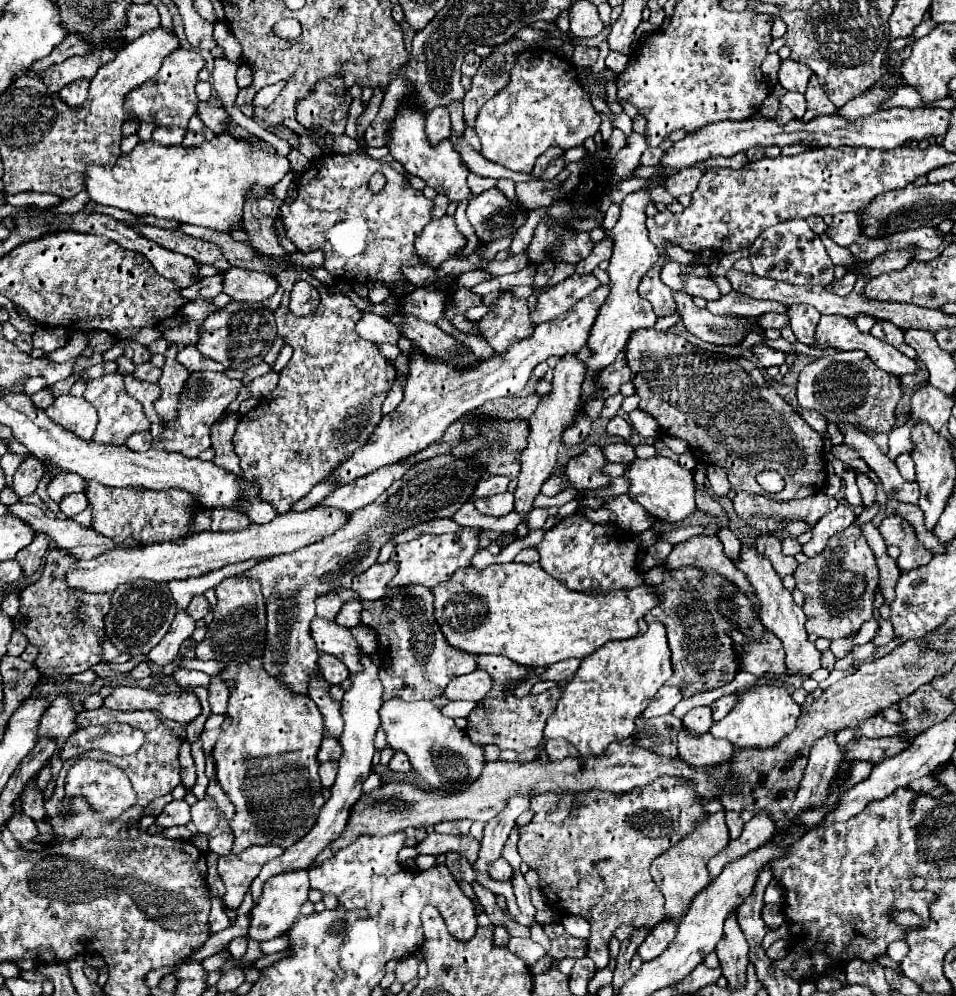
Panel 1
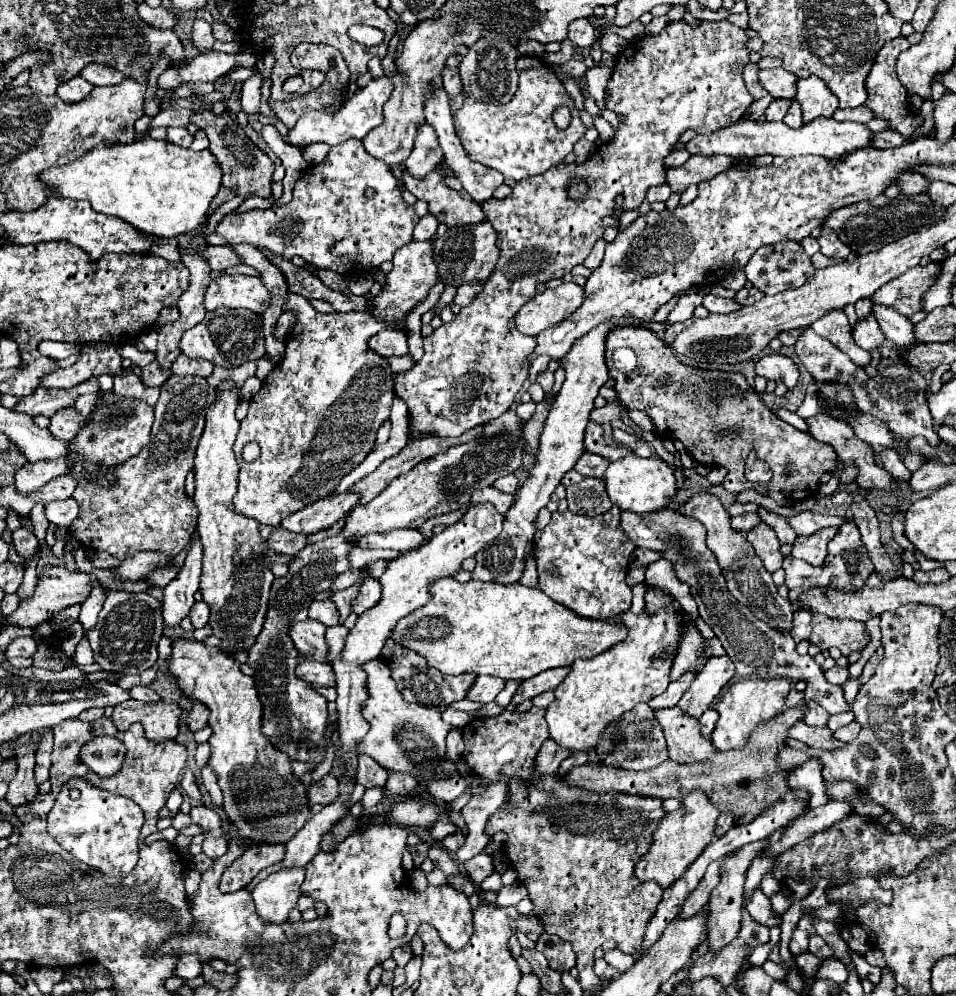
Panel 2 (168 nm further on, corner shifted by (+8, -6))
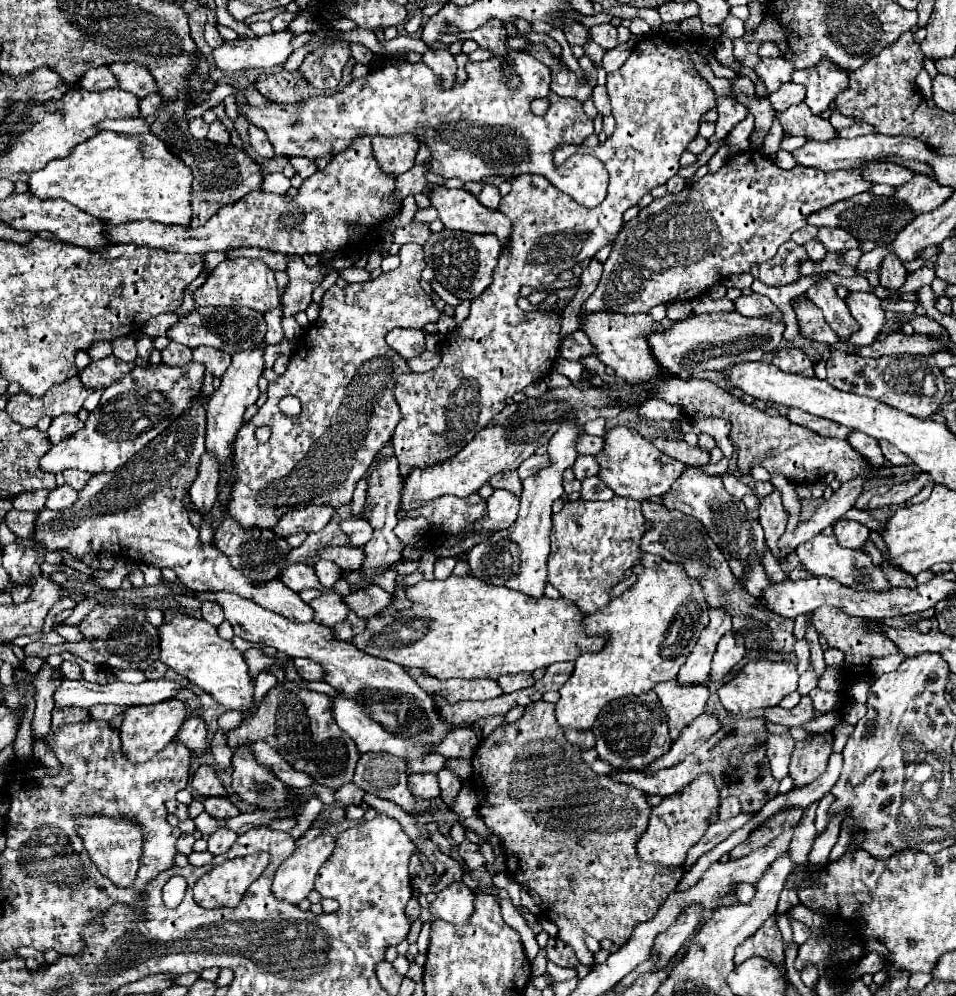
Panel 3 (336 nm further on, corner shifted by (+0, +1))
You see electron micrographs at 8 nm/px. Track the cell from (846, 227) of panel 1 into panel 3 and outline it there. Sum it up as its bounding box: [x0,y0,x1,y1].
[817,227,859,253]

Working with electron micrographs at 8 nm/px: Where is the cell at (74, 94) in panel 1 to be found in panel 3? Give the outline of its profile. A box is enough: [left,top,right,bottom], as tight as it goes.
[79,67,117,91]

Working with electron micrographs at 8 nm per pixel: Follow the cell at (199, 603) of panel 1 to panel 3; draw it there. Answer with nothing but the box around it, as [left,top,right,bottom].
[201,601,225,625]

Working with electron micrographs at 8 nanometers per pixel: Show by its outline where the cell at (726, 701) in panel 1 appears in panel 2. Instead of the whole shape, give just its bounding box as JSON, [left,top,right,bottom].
[699,708,719,740]

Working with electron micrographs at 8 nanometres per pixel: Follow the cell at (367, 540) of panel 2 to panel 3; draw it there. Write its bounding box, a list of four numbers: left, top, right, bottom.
[341,519,373,545]

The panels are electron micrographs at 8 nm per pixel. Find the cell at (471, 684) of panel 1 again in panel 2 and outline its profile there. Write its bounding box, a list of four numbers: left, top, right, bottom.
[467,676,505,704]

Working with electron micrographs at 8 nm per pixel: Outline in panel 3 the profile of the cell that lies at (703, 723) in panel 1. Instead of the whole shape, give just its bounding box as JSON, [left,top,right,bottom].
[705,631,745,689]

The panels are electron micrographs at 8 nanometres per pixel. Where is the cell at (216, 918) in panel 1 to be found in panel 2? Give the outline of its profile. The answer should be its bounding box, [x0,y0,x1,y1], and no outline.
[173,956,201,978]

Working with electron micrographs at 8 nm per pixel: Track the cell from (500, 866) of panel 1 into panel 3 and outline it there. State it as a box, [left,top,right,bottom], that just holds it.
[459,843,485,869]

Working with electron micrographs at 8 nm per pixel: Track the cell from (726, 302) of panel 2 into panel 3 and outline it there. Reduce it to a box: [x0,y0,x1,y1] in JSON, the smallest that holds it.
[733,293,781,319]

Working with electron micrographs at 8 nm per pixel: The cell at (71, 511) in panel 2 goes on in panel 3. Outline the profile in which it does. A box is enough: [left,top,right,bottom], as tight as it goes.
[45,485,79,511]

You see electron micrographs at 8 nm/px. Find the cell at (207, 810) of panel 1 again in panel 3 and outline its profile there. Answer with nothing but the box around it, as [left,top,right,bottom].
[205,797,239,819]

